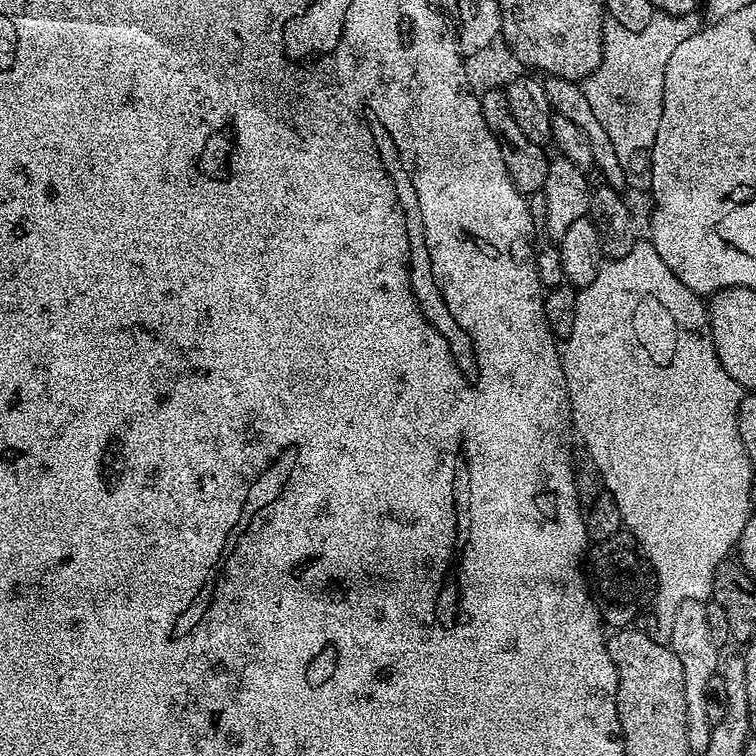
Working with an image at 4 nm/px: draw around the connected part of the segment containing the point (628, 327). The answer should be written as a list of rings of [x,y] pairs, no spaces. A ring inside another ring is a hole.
[[[637,242],[630,254],[617,260],[605,259],[600,265],[598,274],[590,286],[579,289],[576,294],[574,310],[574,330],[566,338],[562,348],[564,361],[564,377],[570,398],[572,426],[575,435],[580,435],[583,451],[594,458],[594,466],[598,466],[604,487],[618,506],[623,527],[634,534],[639,551],[648,561],[654,573],[655,613],[664,622],[667,629],[674,626],[671,615],[682,602],[687,600],[707,601],[712,595],[714,574],[720,563],[729,559],[735,549],[736,541],[742,534],[742,526],[754,514],[752,508],[752,472],[754,466],[746,454],[746,446],[742,446],[742,437],[738,435],[738,406],[746,395],[726,370],[722,370],[722,362],[718,362],[718,354],[712,341],[712,325],[708,323],[708,309],[705,301],[697,292],[690,290],[678,279],[678,274],[670,270],[662,262],[650,242]]]

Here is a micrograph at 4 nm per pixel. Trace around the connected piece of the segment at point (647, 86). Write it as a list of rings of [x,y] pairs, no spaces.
[[[656,12],[645,30],[632,31],[614,18],[604,19],[600,64],[581,79],[580,85],[590,110],[613,143],[629,189],[647,189],[651,185],[652,152],[662,118],[666,65],[679,43],[696,32],[698,24],[694,21],[692,16]]]

